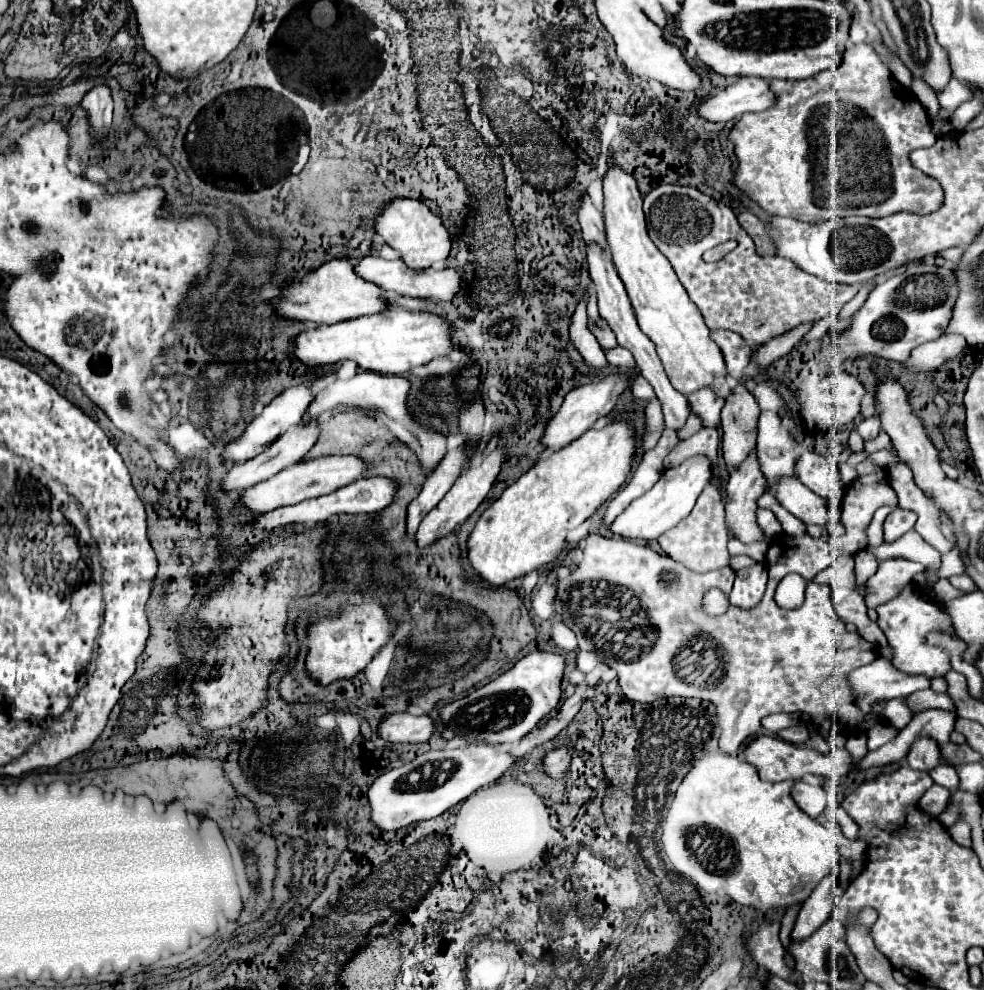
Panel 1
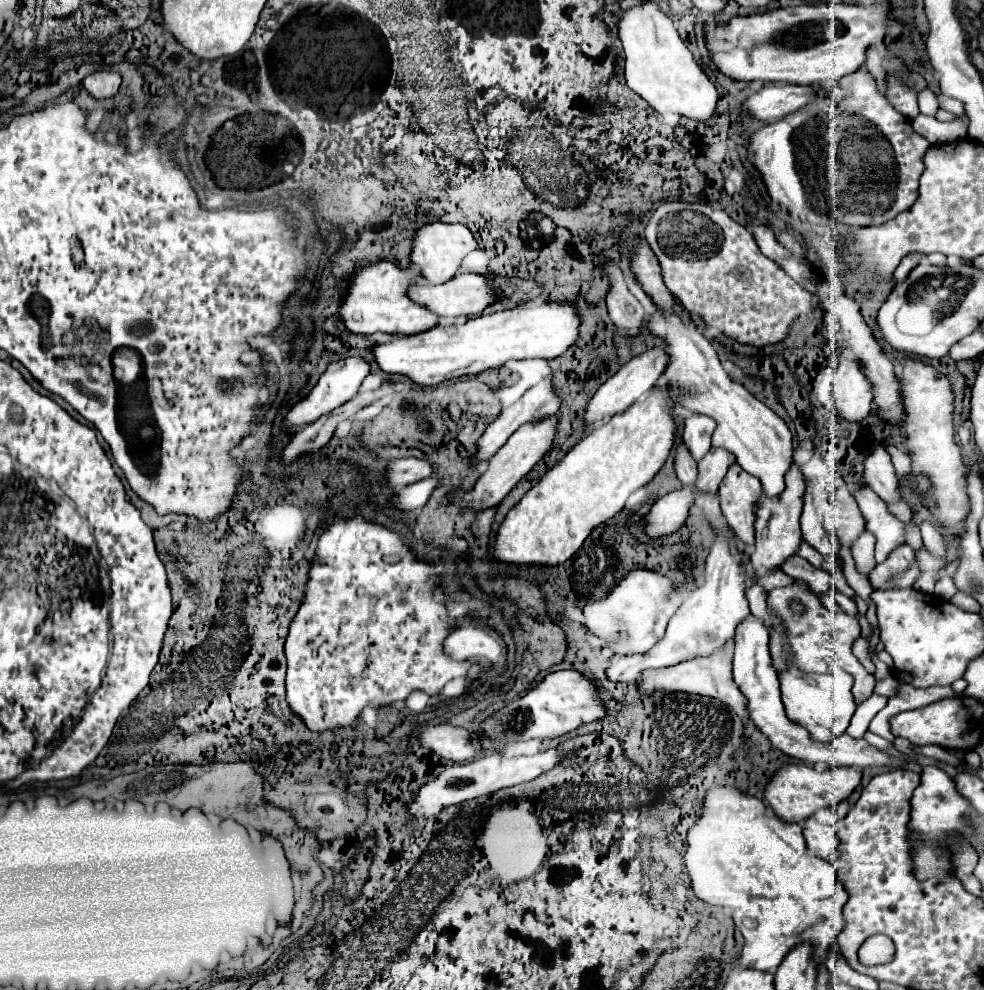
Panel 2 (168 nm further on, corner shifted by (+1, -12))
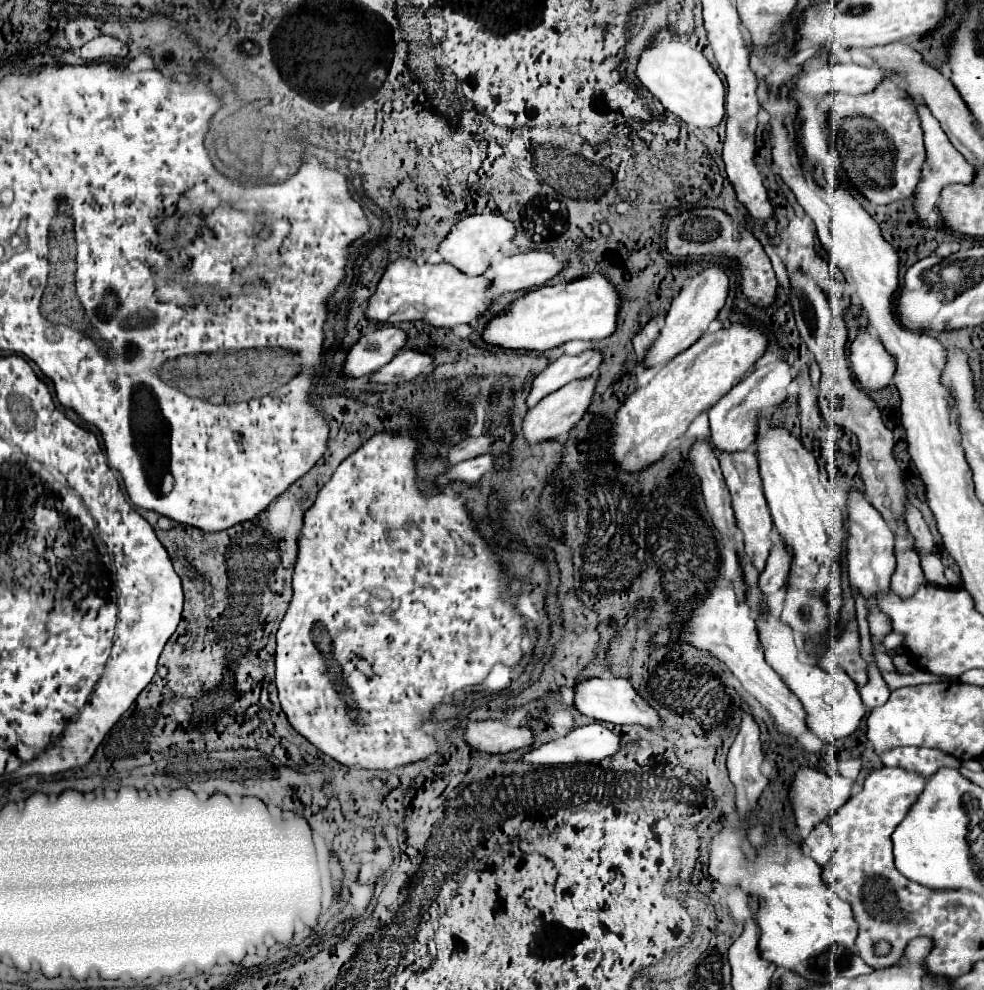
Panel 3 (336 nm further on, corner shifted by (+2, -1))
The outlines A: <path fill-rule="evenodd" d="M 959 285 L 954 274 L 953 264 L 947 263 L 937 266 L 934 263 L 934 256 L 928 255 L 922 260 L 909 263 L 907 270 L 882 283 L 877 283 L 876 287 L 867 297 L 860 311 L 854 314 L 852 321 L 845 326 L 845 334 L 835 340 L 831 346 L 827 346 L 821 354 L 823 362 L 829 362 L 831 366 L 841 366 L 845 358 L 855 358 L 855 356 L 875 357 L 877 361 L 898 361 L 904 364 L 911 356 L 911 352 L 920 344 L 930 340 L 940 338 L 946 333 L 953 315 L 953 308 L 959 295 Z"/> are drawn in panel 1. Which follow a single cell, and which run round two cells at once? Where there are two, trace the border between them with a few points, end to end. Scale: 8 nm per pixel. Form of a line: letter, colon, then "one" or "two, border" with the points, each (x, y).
A: one

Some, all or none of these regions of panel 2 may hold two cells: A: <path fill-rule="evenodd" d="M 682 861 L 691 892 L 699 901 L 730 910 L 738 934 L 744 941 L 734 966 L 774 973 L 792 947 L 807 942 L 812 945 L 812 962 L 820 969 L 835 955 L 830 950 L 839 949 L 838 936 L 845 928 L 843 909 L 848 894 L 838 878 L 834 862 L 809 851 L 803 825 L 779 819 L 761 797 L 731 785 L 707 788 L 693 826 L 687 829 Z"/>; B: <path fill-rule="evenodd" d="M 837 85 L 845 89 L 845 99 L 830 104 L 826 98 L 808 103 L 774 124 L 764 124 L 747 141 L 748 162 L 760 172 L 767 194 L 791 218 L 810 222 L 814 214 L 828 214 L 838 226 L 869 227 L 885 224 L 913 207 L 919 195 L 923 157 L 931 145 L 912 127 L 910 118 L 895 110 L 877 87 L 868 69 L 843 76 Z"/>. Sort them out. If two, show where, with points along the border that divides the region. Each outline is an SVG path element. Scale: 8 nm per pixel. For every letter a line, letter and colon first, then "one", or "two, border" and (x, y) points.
A: one
B: one

